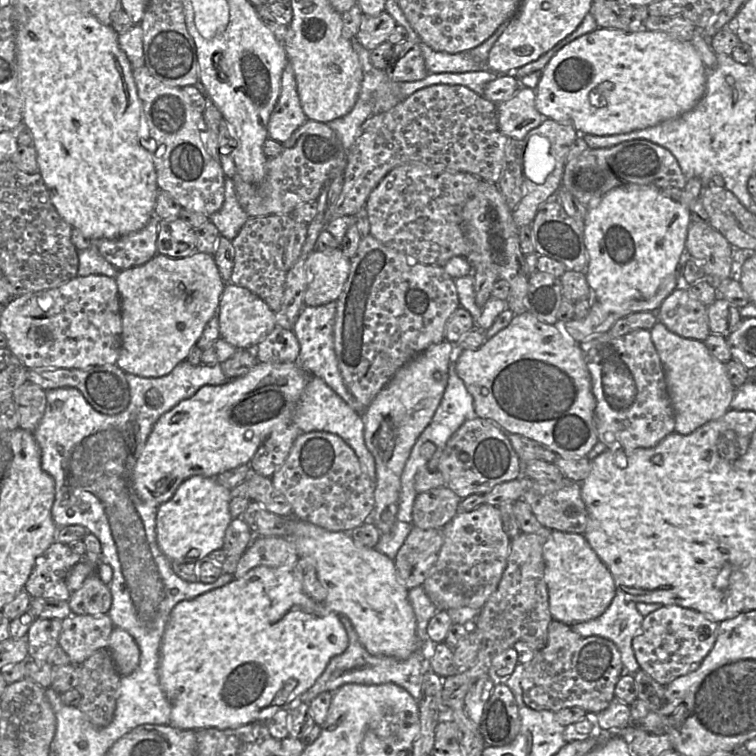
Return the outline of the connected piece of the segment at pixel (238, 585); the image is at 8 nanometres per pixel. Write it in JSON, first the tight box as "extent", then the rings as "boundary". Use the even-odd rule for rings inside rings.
{"extent":[159,566,348,729],"boundary":[[[257,566],[243,577],[175,605],[160,645],[159,679],[171,704],[174,728],[233,729],[266,721],[313,686],[330,660],[348,647],[348,635],[338,614],[307,596],[292,571]]]}

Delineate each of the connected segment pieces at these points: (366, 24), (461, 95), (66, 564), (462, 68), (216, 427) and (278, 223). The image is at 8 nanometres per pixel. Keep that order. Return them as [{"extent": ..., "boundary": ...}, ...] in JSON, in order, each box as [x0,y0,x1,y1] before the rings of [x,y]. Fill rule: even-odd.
[{"extent":[356,11,396,51],"boundary":[[[387,11],[377,16],[362,14],[356,38],[364,48],[372,51],[383,42],[388,41],[396,25],[395,20]]]},{"extent":[324,84,508,224],"boundary":[[[435,84],[421,88],[404,98],[392,109],[373,113],[359,128],[348,150],[342,190],[336,202],[324,213],[325,224],[334,219],[356,215],[364,207],[371,191],[393,168],[411,162],[421,162],[449,172],[467,172],[478,178],[497,183],[505,161],[508,136],[498,125],[497,104],[462,85]]]},{"extent":[23,542,83,601],"boundary":[[[53,542],[36,558],[33,570],[23,588],[31,598],[68,601],[71,592],[67,588],[66,578],[73,566],[83,559],[67,544]]]},{"extent":[419,41,489,74],"boundary":[[[421,41],[419,47],[422,51],[428,74],[489,70],[487,62],[476,60],[469,51],[459,53],[435,51],[423,41]]]},{"extent":[132,362,309,507],"boundary":[[[259,362],[246,375],[223,385],[203,386],[191,398],[178,403],[155,423],[135,463],[132,486],[138,497],[148,505],[159,507],[170,500],[180,484],[192,476],[216,478],[227,470],[249,464],[259,446],[273,431],[292,422],[308,377],[309,374],[299,363]]]},{"extent":[230,214,295,313],"boundary":[[[291,214],[250,217],[231,241],[235,255],[230,282],[260,297],[274,313],[282,305],[287,276],[284,252],[295,222]]]}]

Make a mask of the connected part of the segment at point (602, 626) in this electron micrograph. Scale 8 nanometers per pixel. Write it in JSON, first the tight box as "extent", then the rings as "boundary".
{"extent":[570,593,643,675],"boundary":[[[616,593],[601,616],[570,627],[582,637],[599,636],[612,641],[620,652],[623,673],[634,675],[640,666],[635,658],[632,641],[640,631],[643,619],[635,602],[626,601]]]}

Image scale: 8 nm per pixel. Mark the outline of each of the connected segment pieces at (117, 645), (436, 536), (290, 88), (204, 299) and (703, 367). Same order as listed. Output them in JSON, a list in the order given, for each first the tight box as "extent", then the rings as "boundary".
[{"extent":[108,627,140,676],"boundary":[[[115,627],[110,635],[108,651],[121,676],[130,675],[140,661],[140,649],[134,638],[125,630]]]},{"extent":[393,529,442,590],"boundary":[[[411,529],[393,560],[405,588],[410,590],[422,586],[437,561],[442,544],[442,529]]]},{"extent":[268,60,306,143],"boundary":[[[288,60],[281,76],[280,95],[268,122],[269,138],[284,143],[306,120],[297,92],[294,71]]]},{"extent":[115,251,226,378],"boundary":[[[196,251],[186,258],[177,259],[157,254],[142,266],[119,271],[115,278],[122,318],[122,345],[116,365],[125,374],[143,378],[163,377],[180,362],[186,361],[191,348],[201,337],[205,325],[217,314],[226,287],[213,255]]]},{"extent":[650,321,736,435],"boundary":[[[660,321],[650,332],[664,369],[674,410],[674,431],[688,435],[705,423],[722,417],[730,409],[736,389],[728,377],[725,364],[710,353],[703,341],[679,336]]]}]

